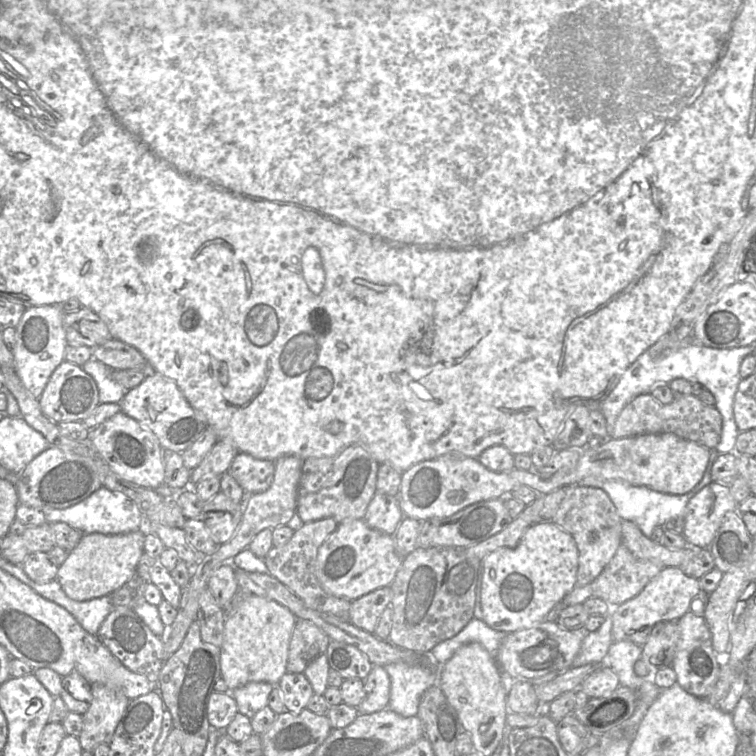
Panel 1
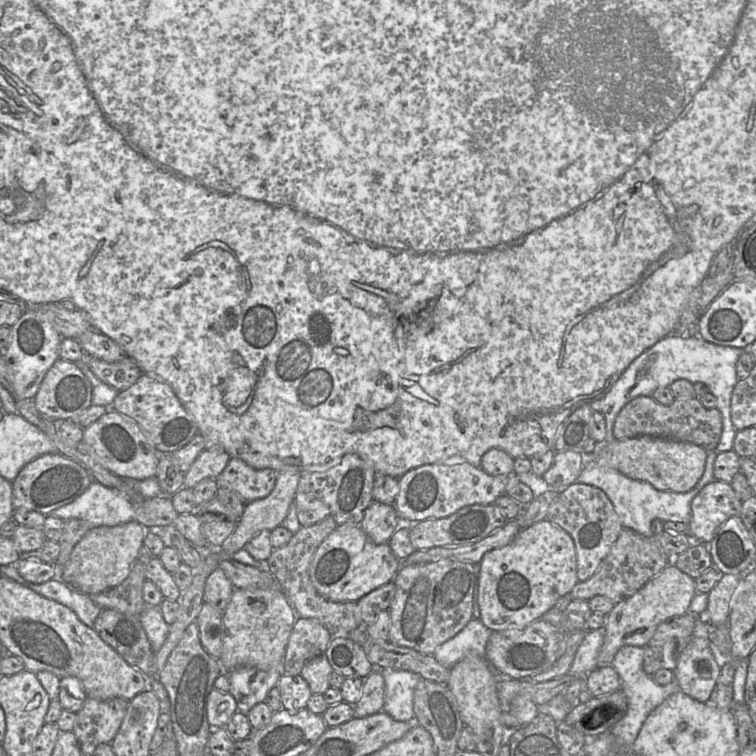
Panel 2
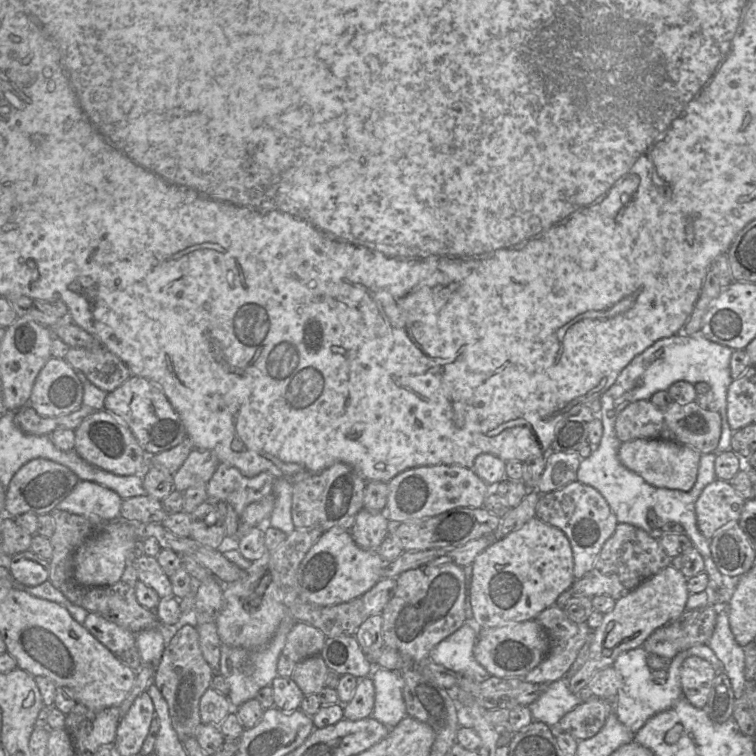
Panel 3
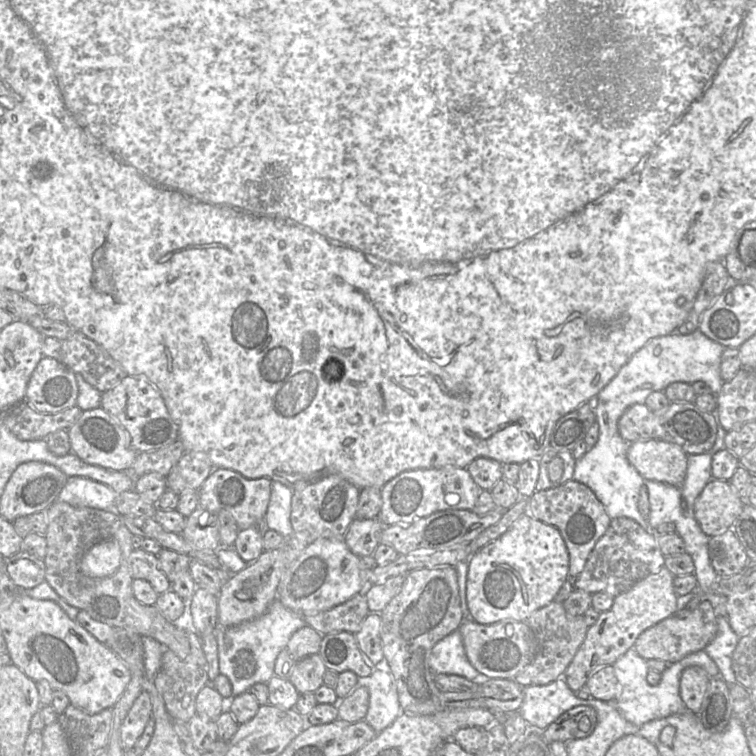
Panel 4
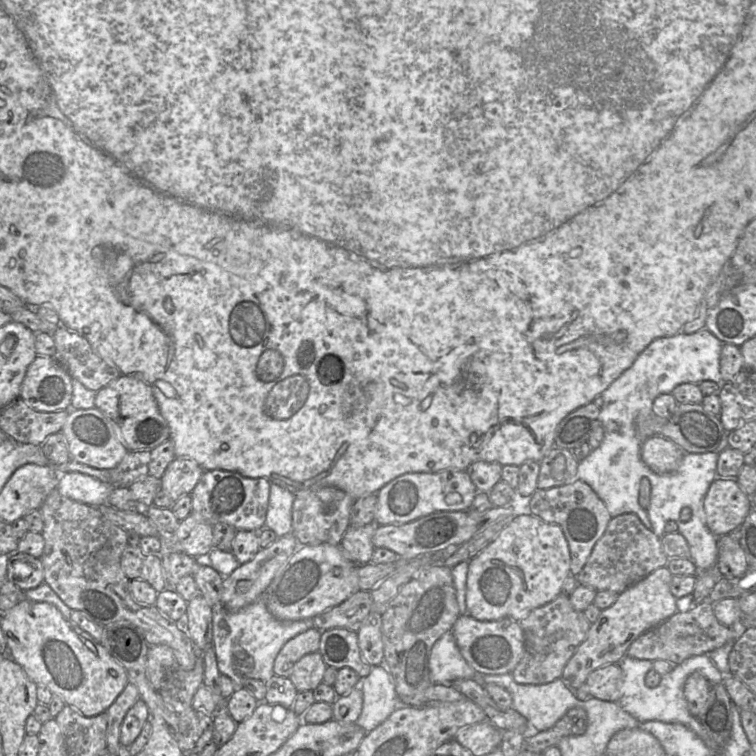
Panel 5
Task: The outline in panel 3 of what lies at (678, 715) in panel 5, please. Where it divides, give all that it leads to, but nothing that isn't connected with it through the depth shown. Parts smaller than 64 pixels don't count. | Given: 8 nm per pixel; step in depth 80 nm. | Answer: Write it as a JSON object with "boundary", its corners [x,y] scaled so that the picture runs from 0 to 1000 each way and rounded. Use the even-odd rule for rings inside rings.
{"boundary":[[[935,852],[917,854],[898,862],[882,884],[882,899],[878,905],[868,905],[862,899],[861,885],[854,878],[857,864],[852,857],[844,856],[821,864],[812,874],[810,882],[819,897],[819,913],[812,930],[812,942],[817,952],[839,971],[865,946],[888,937],[901,923],[899,885],[903,874],[913,868],[922,868],[937,874],[947,889],[956,886],[956,878]]]}

